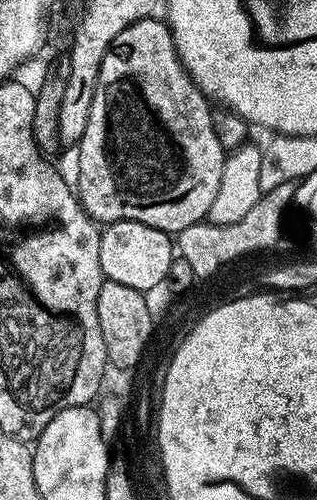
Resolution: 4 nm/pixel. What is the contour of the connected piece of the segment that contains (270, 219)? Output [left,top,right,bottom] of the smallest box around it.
[176,181,296,278]

